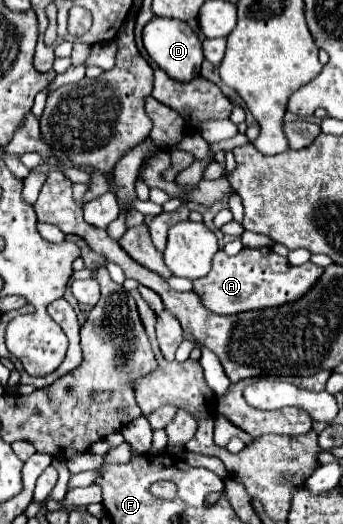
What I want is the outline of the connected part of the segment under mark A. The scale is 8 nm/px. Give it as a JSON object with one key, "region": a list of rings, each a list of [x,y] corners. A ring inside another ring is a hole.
{"region":[[[244,247],[238,255],[230,257],[222,249],[214,255],[212,271],[194,281],[194,291],[202,297],[202,303],[218,313],[218,315],[232,315],[240,311],[252,311],[262,307],[278,307],[280,303],[290,303],[298,299],[298,295],[306,293],[322,275],[322,267],[314,263],[304,263],[294,267],[288,263],[286,257],[276,255],[270,247],[248,249]]]}

